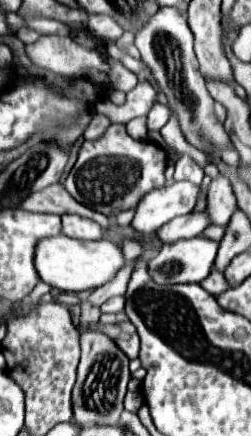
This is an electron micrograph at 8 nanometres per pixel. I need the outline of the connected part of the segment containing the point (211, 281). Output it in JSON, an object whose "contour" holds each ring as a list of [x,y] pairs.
{"contour":[[[212,269],[212,273],[204,279],[204,281],[200,281],[200,285],[210,293],[210,295],[214,295],[214,297],[218,297],[220,293],[224,293],[230,285],[226,283],[226,279],[224,279],[224,275],[222,273],[216,273],[216,269]]]}

